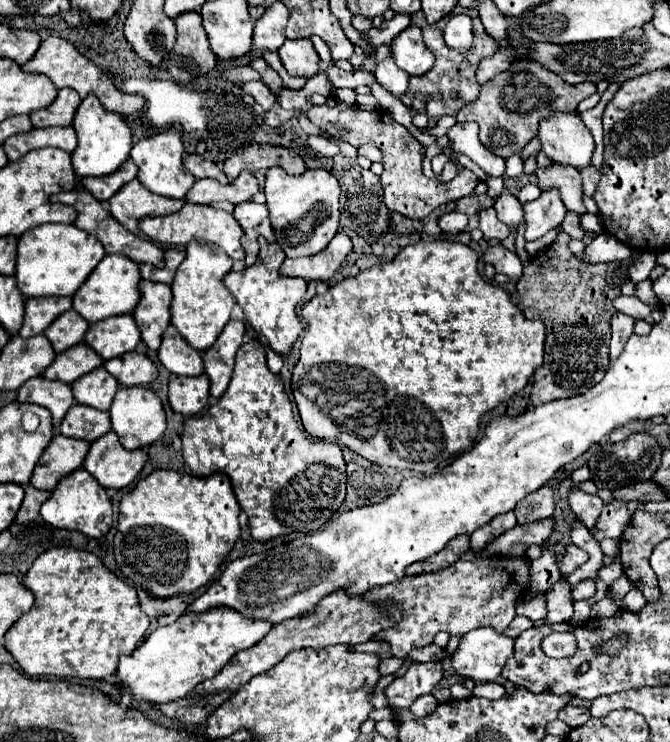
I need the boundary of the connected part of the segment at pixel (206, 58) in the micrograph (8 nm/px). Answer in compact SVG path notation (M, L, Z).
M185 12L177 16L175 26L177 26L177 42L173 54L177 56L177 60L171 60L169 74L177 76L181 84L187 84L189 80L201 78L209 70L213 70L217 58L209 50L207 34L201 26L201 16L197 12Z

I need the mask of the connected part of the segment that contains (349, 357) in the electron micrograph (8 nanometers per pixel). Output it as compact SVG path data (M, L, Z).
M435 240L435 242L411 244L403 248L393 262L363 270L355 278L345 278L343 282L331 286L327 294L313 296L301 308L301 316L307 322L307 332L301 340L299 362L293 368L293 398L297 402L303 428L311 436L319 440L341 442L355 454L379 466L393 466L399 470L415 470L415 472L435 472L443 468L453 454L473 446L479 430L479 418L487 410L495 408L497 404L501 404L503 400L511 398L513 394L517 394L527 386L531 374L543 360L543 344L545 344L545 324L541 324L541 320L527 320L523 312L511 302L509 294L503 288L485 282L477 272L477 260L479 260L477 254L467 244L459 242Z

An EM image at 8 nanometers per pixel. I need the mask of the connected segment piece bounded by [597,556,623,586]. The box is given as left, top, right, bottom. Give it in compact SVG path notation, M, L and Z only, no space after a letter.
M617 556L617 562L615 564L611 564L611 566L605 566L605 568L601 568L599 570L599 578L607 584L607 586L611 586L619 576L623 574L623 566L621 566L621 562L619 562L619 556Z

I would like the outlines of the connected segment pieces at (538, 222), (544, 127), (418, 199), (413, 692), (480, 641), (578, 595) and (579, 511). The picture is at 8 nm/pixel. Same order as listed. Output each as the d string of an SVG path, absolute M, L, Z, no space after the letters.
M557 190L543 192L537 200L523 204L523 208L527 220L525 240L537 240L545 236L551 228L557 228L567 214L567 208L563 206Z
M557 112L549 120L543 120L539 124L539 138L551 162L577 170L591 164L595 142L577 112Z
M329 96L325 104L311 106L307 112L307 118L319 126L325 134L349 142L351 146L358 148L363 144L375 144L383 152L383 166L385 172L381 176L383 192L385 192L385 204L389 210L395 210L407 218L423 220L427 218L435 208L439 208L445 202L459 200L463 196L469 196L475 192L477 176L471 170L463 170L457 174L451 182L437 182L423 174L421 162L423 162L423 146L409 134L409 130L395 122L389 112L375 110L375 112L363 112L357 106L347 106L335 96Z
M439 662L409 666L409 670L401 678L395 678L385 688L387 706L393 710L409 708L419 696L429 694L437 686L441 676L443 676L443 668Z
M477 628L461 638L455 654L451 656L451 666L463 678L495 682L511 656L513 640L509 636L503 636L493 628Z
M591 578L581 580L573 588L573 600L585 600L585 598L591 598L593 594L595 594L595 580L591 580Z
M573 488L569 494L569 506L575 512L577 520L593 530L593 526L597 526L597 516L601 514L603 500L599 496L591 496L579 488Z

